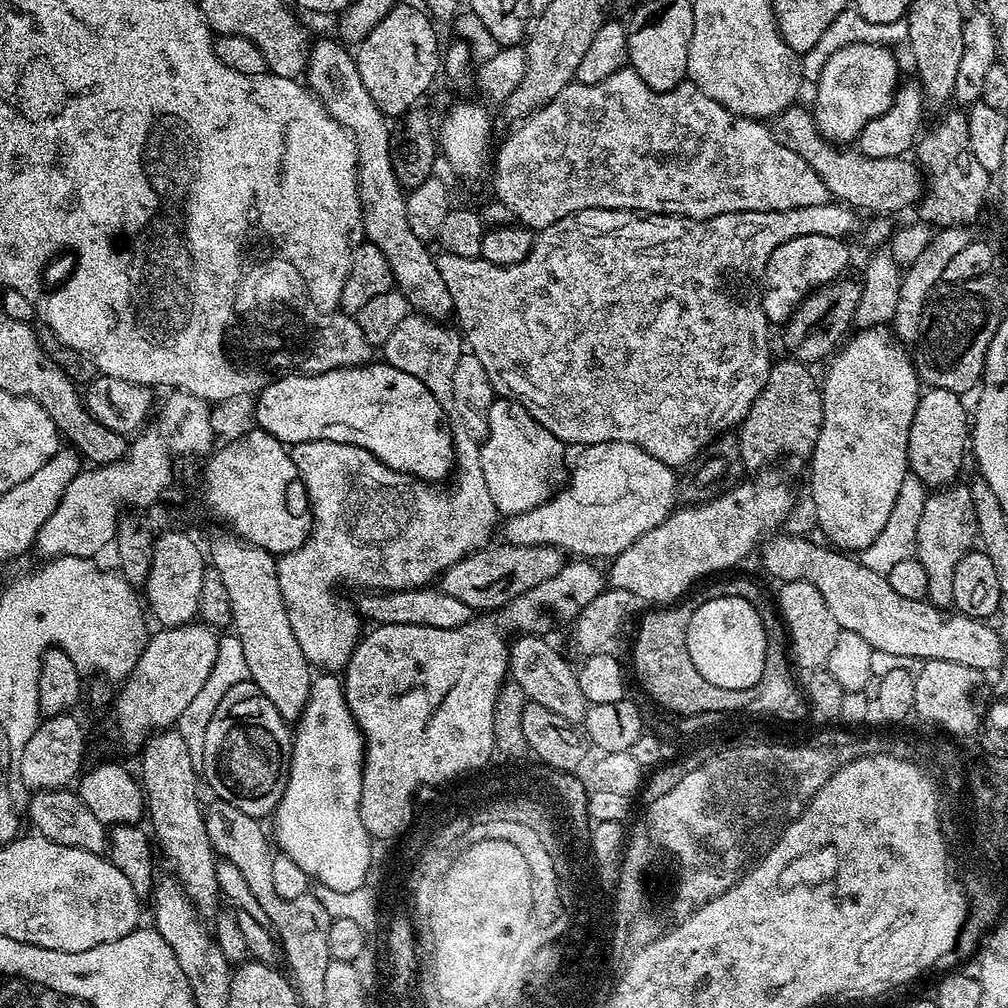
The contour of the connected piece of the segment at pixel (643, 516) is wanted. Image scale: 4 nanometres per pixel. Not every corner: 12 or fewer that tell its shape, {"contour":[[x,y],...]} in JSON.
{"contour":[[590,444],[503,539],[615,558],[672,515],[673,465]]}

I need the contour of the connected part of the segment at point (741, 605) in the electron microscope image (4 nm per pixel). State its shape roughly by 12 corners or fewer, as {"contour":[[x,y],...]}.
{"contour":[[744,598],[704,601],[686,646],[714,686],[762,678],[766,630]]}

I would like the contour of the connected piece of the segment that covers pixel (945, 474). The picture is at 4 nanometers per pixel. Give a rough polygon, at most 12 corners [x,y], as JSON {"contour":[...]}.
{"contour":[[928,388],[914,410],[908,471],[951,485],[970,448],[961,393]]}

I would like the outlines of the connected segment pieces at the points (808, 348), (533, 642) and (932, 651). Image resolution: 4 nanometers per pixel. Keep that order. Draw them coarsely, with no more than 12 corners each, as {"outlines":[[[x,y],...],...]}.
{"outlines":[[[841,278],[797,306],[791,359],[827,361],[853,327],[861,290]],[[540,634],[510,660],[531,703],[579,725],[590,707],[577,669]],[[800,536],[758,557],[810,582],[877,653],[995,673],[1000,633],[900,597],[884,574]]]}

